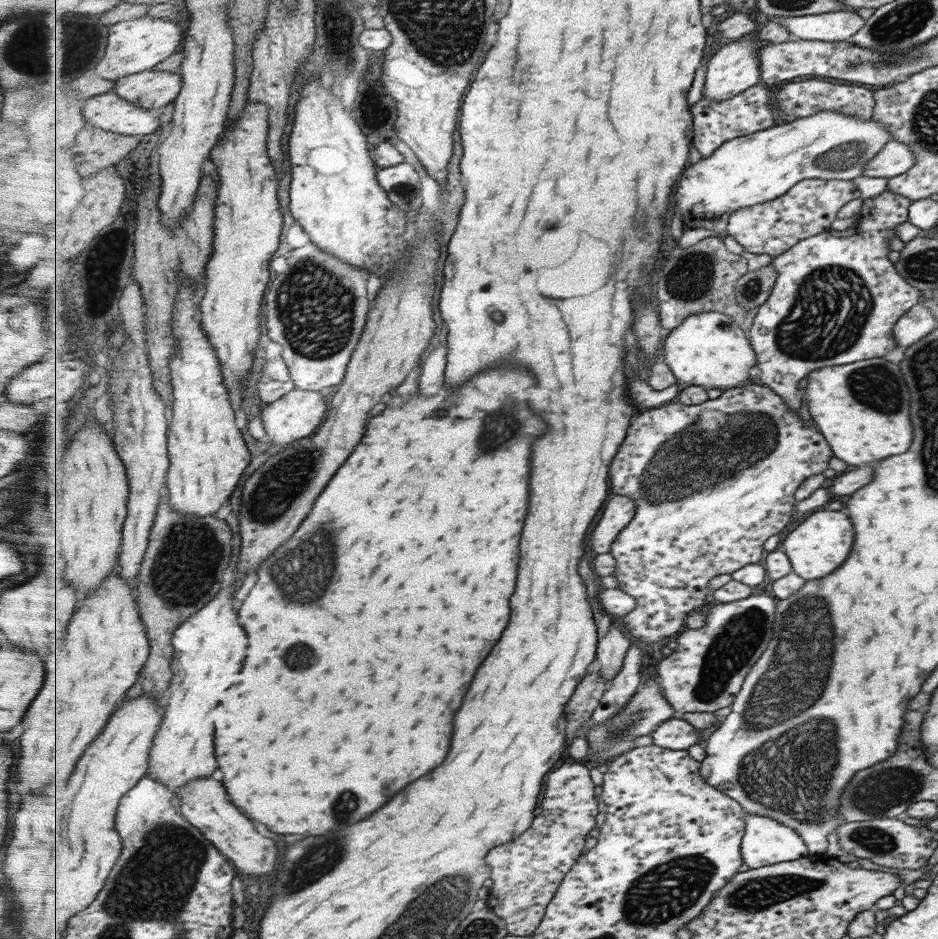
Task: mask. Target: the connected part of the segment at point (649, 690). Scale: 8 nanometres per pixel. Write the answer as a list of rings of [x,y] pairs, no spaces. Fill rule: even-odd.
[[[654,675],[647,679],[641,687],[638,688],[636,695],[629,701],[629,704],[615,715],[611,721],[605,725],[593,726],[586,735],[588,746],[593,751],[595,757],[601,758],[607,762],[611,756],[621,756],[635,749],[635,738],[639,736],[652,736],[665,722],[672,720],[677,716],[676,710],[665,698],[659,677]]]

